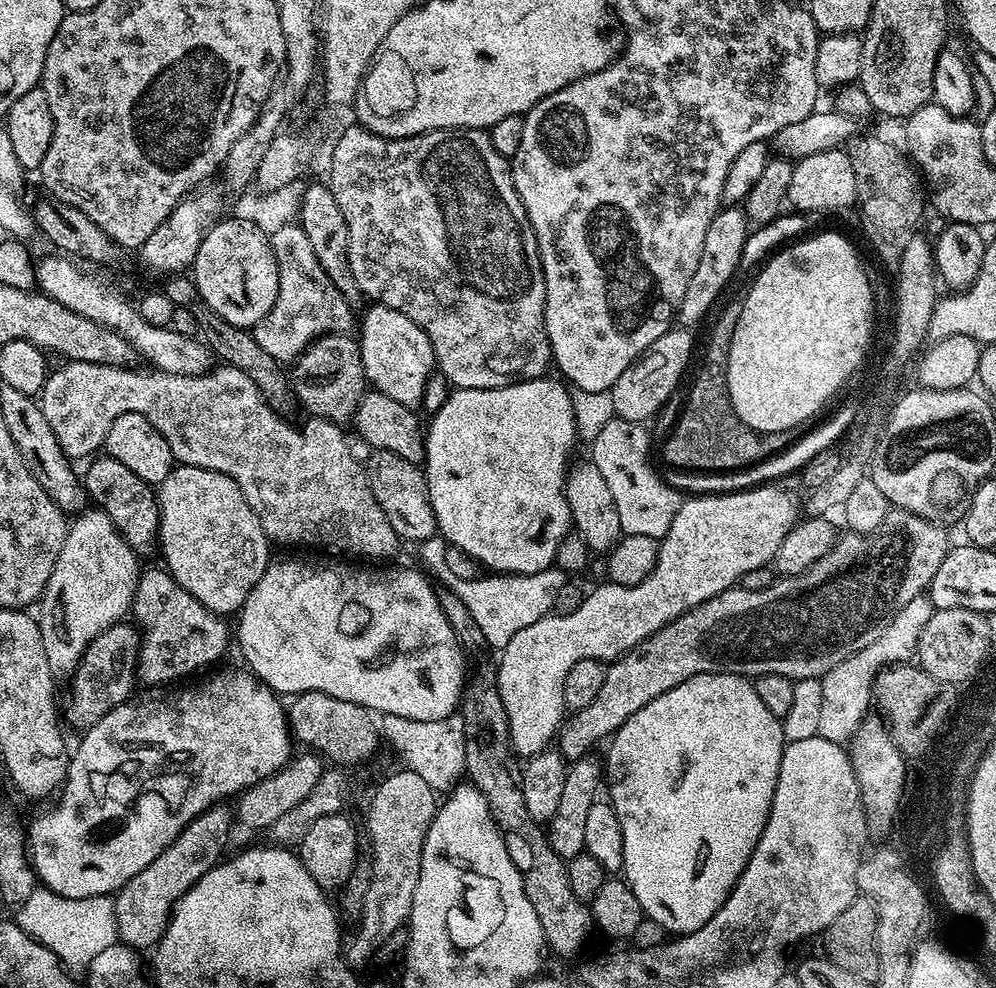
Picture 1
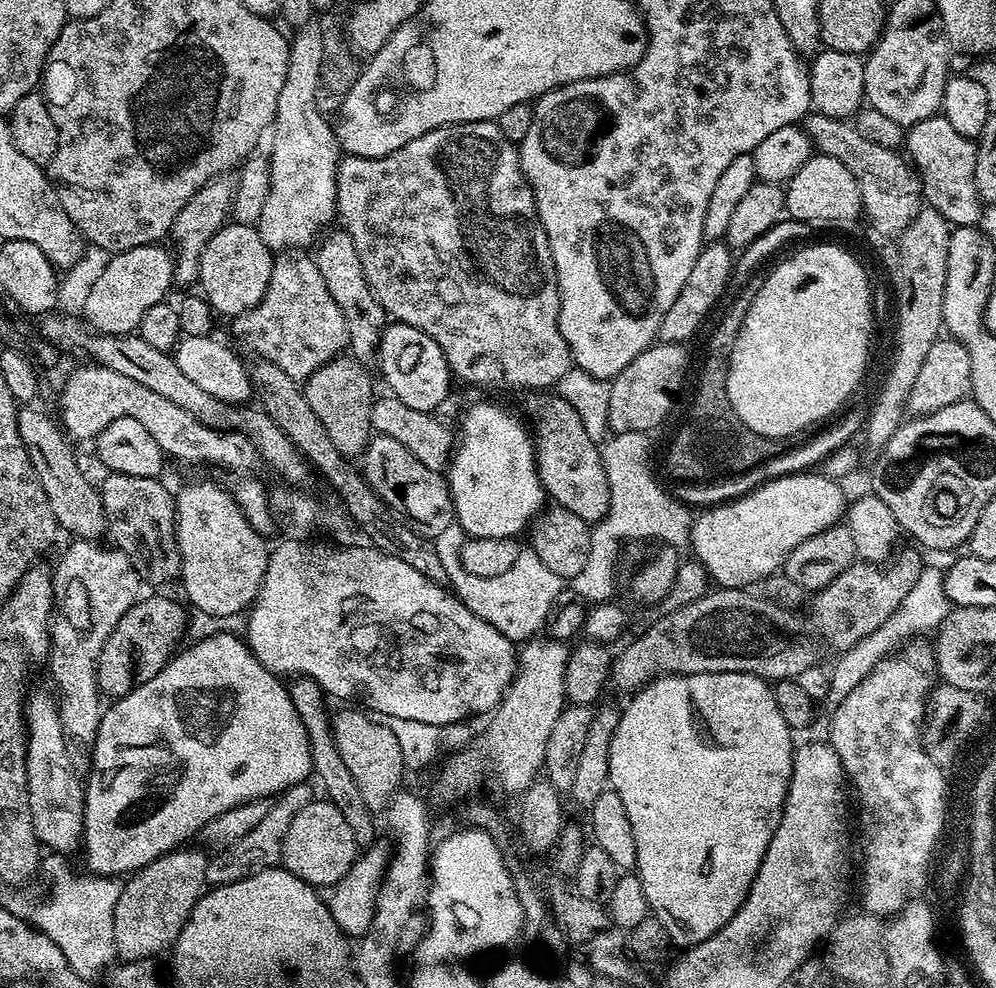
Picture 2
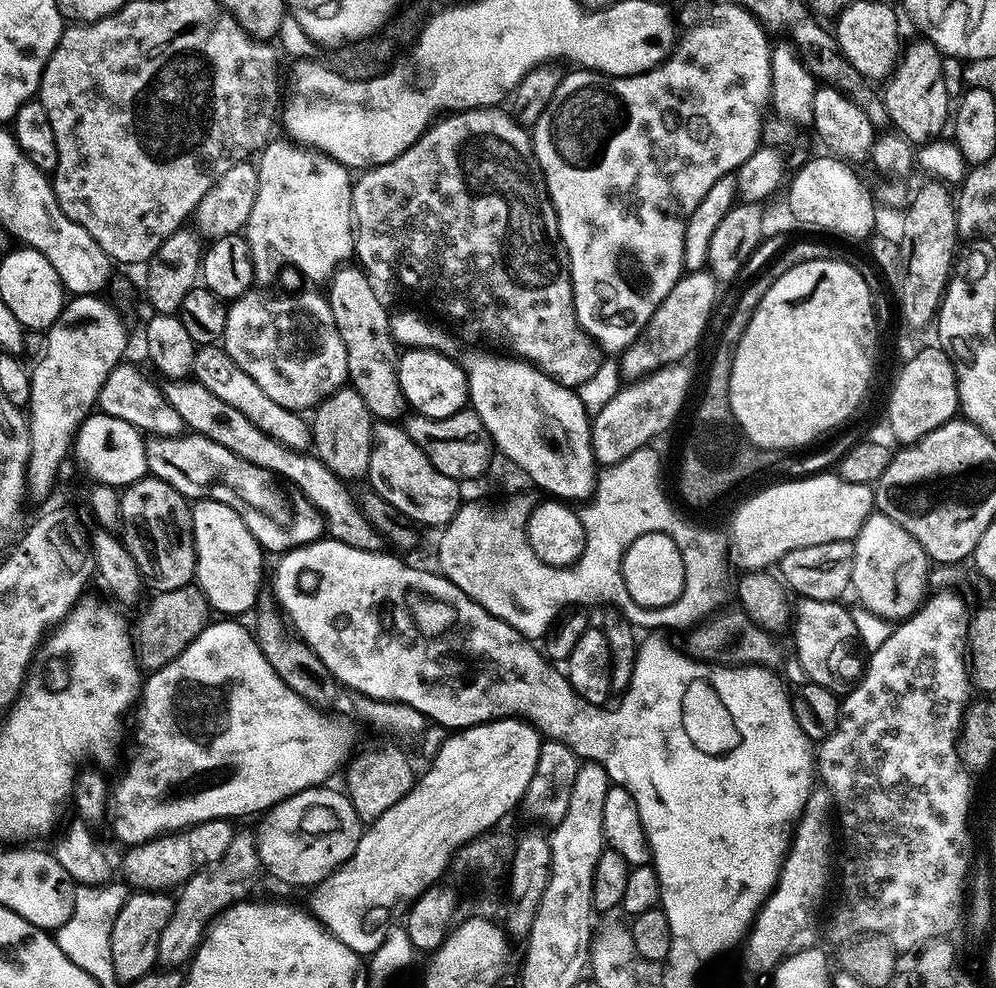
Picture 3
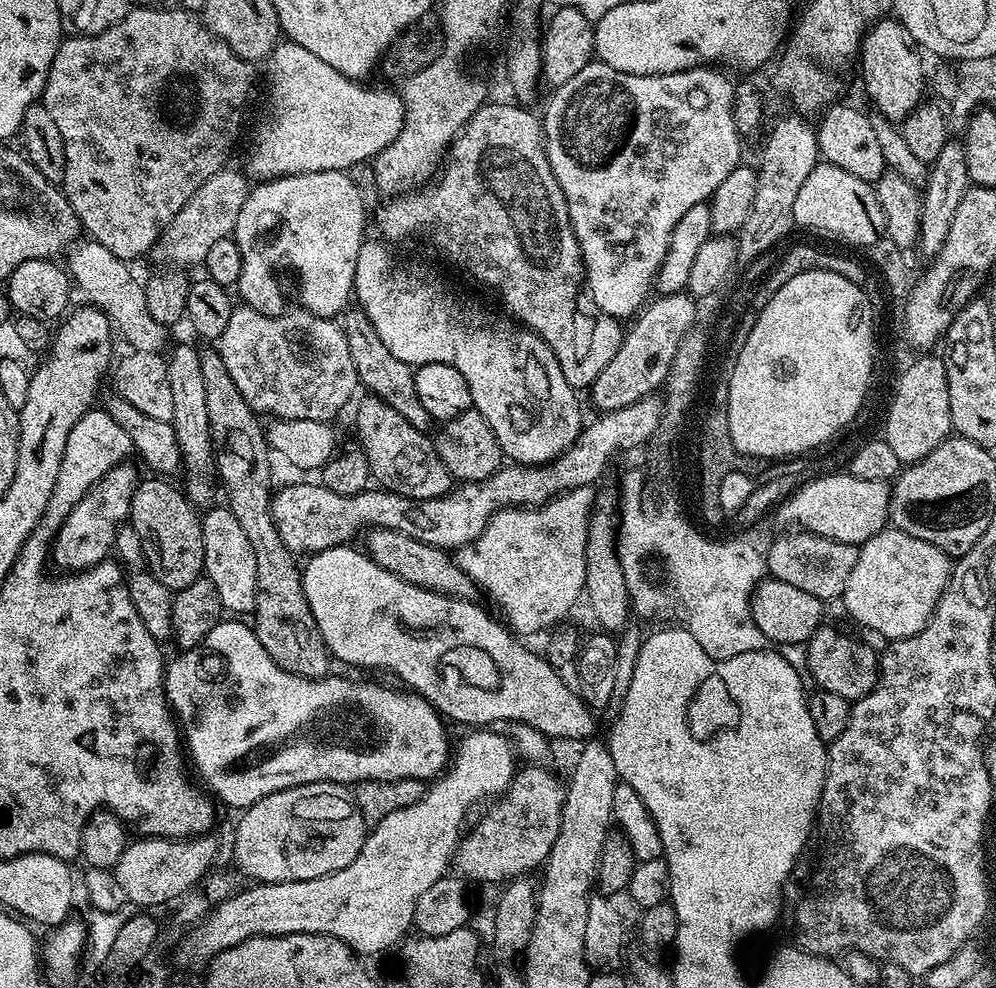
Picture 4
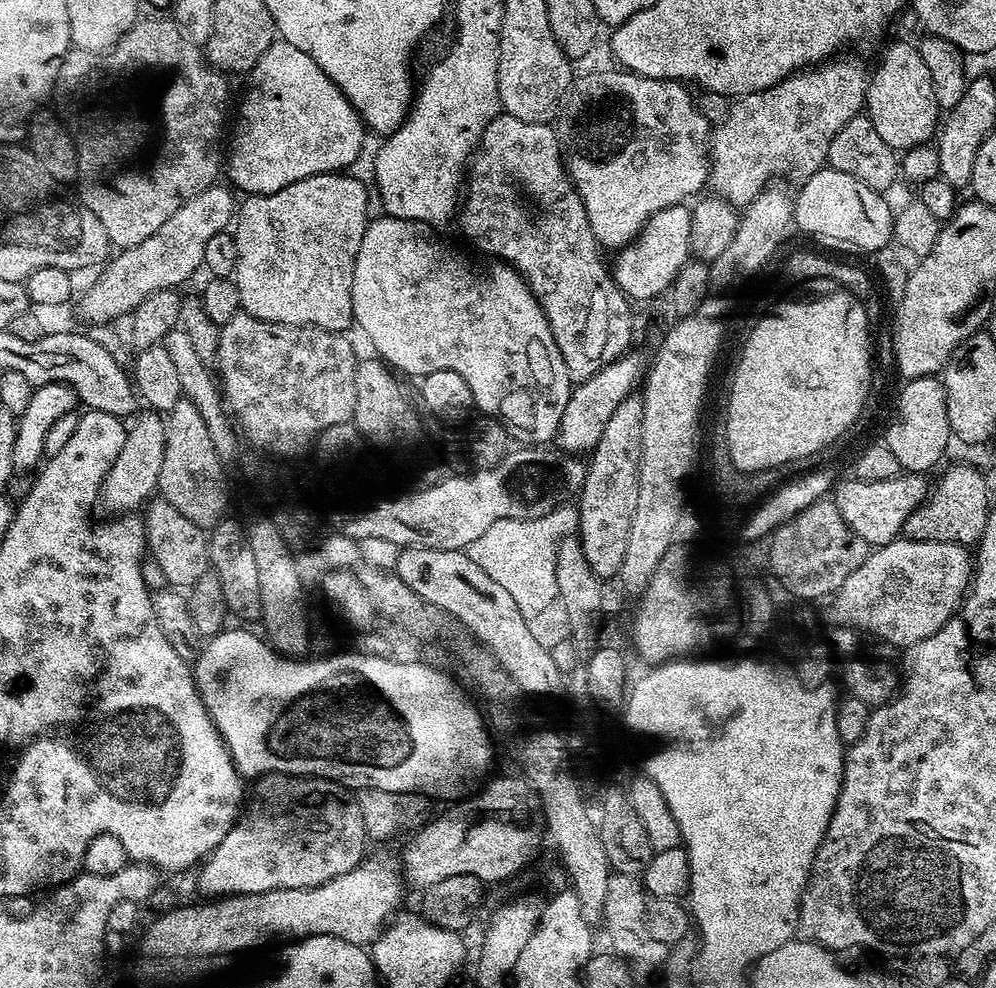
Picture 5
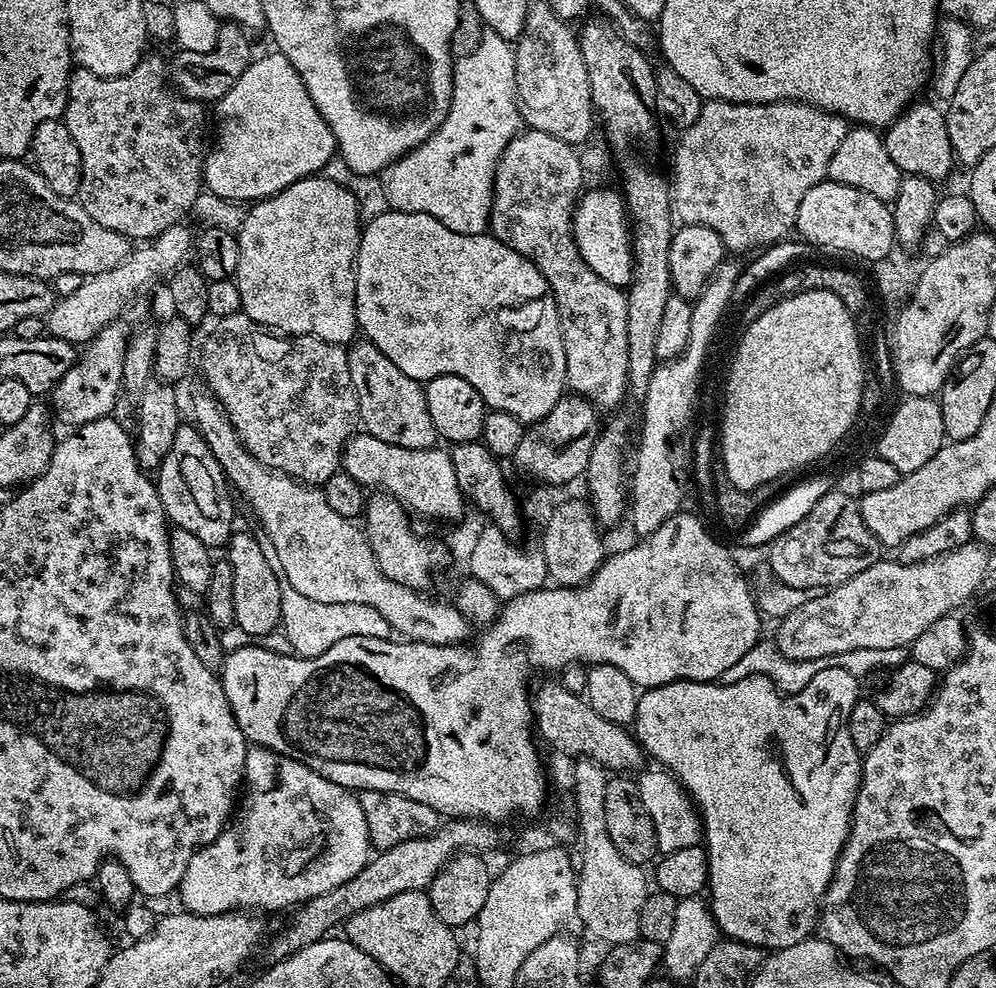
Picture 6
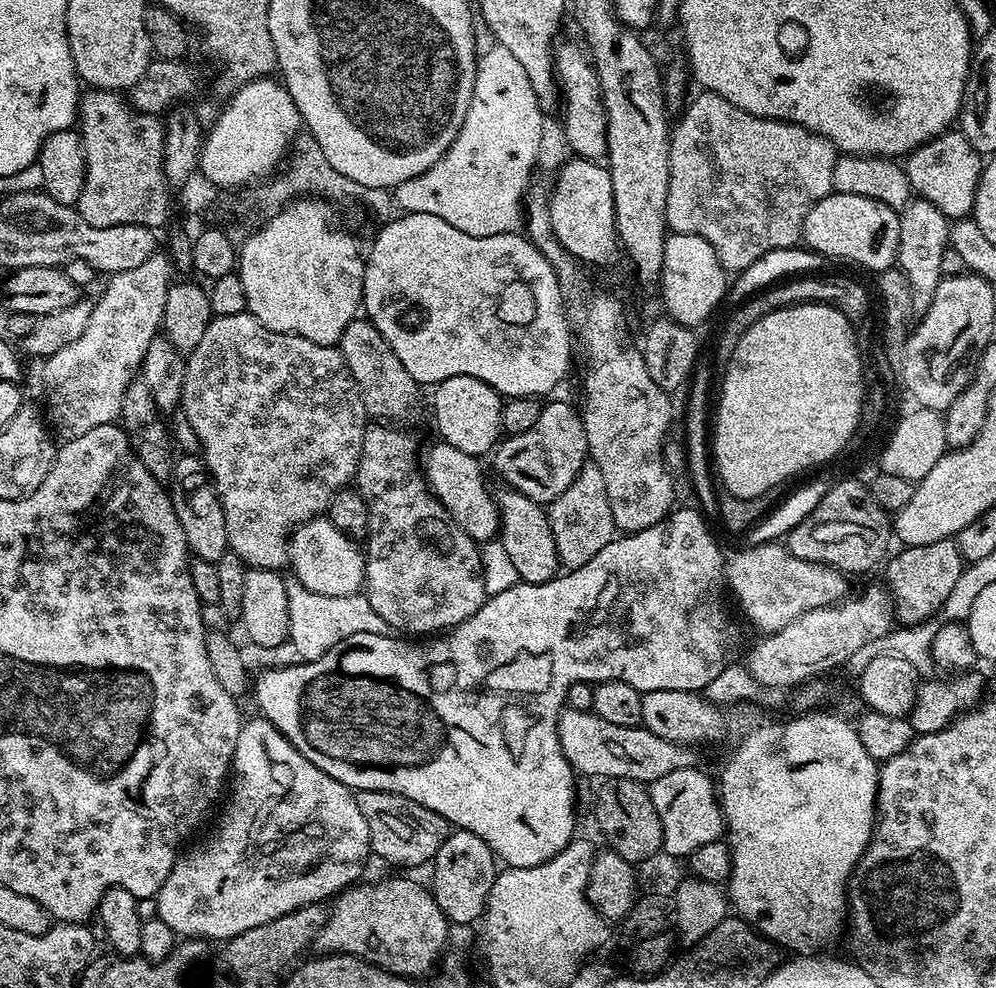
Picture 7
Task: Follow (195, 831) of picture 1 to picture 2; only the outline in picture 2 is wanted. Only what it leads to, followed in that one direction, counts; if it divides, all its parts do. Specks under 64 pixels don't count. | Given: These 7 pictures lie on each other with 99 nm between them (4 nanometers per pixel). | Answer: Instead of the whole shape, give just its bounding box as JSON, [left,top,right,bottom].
[114,846,209,961]

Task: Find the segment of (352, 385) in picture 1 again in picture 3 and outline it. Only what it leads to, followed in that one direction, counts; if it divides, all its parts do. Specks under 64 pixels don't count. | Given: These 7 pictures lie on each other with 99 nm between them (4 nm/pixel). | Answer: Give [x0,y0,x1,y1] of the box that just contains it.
[310,386,374,482]

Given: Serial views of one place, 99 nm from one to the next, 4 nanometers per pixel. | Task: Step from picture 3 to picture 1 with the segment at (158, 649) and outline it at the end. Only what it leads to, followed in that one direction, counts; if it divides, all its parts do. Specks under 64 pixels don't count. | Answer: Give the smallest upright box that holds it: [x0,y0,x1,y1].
[62,622,138,730]

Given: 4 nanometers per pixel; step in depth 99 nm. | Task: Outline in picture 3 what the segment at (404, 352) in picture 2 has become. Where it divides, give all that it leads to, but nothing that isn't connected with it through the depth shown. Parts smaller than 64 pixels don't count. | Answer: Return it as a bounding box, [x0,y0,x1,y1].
[397,347,468,418]

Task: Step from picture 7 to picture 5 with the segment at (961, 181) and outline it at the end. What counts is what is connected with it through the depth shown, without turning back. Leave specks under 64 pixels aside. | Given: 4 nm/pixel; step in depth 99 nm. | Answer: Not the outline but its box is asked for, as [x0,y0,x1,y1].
[864,40,942,150]

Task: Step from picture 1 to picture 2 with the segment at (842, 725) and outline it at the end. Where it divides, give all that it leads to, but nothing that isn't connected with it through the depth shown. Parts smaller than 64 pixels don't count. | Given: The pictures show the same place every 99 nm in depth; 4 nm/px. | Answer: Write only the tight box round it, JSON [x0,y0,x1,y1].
[828,565,953,706]

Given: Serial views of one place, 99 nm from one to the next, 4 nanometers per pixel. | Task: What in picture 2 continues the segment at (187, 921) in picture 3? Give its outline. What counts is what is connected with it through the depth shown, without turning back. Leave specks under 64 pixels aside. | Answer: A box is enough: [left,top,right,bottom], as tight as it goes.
[204,783,314,886]

